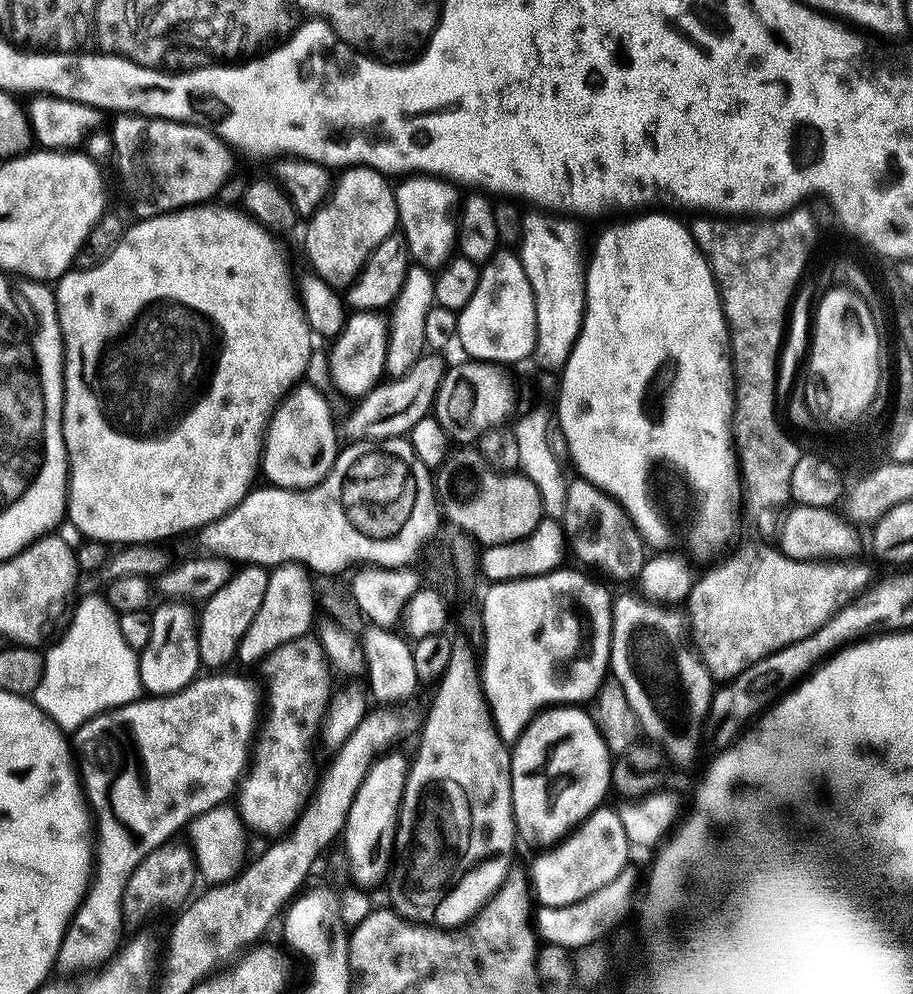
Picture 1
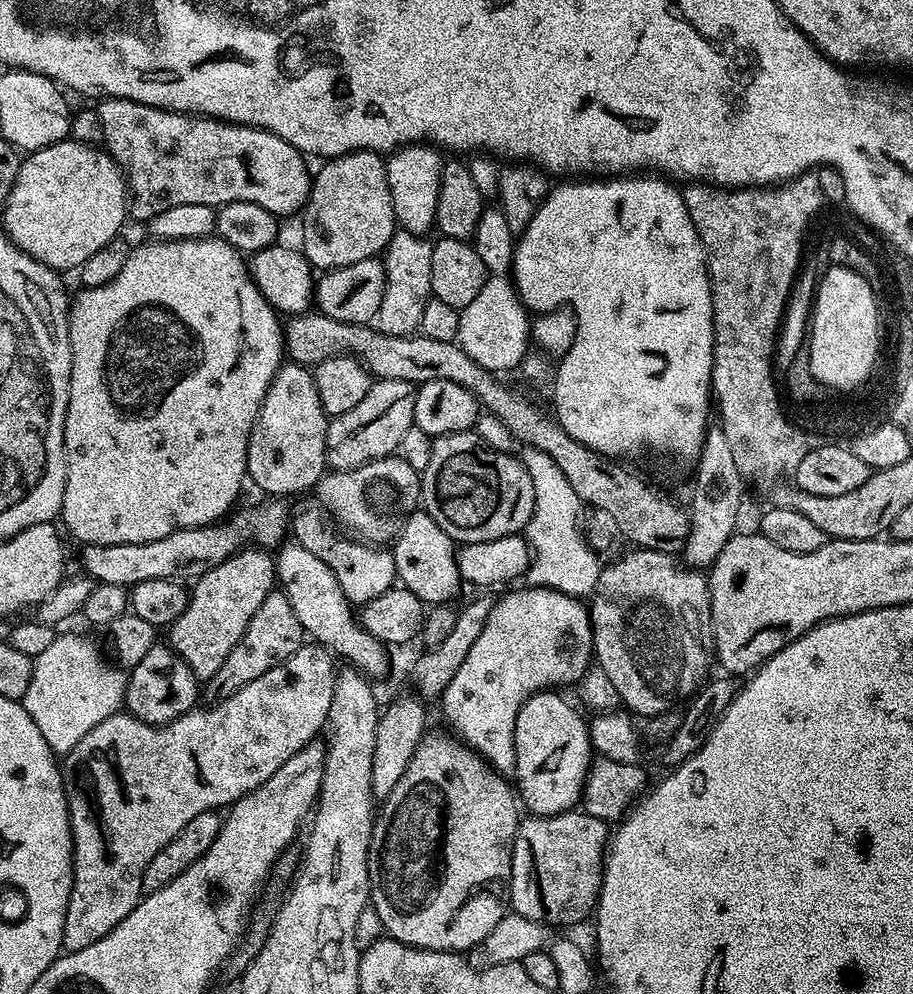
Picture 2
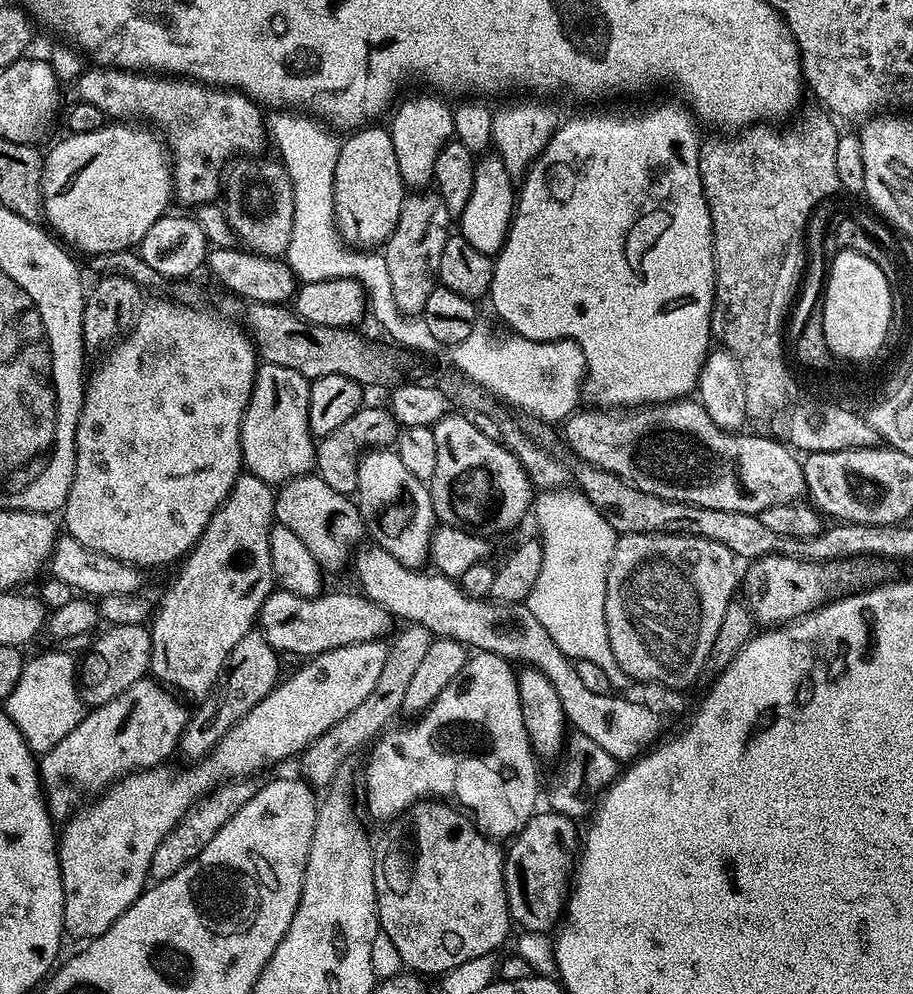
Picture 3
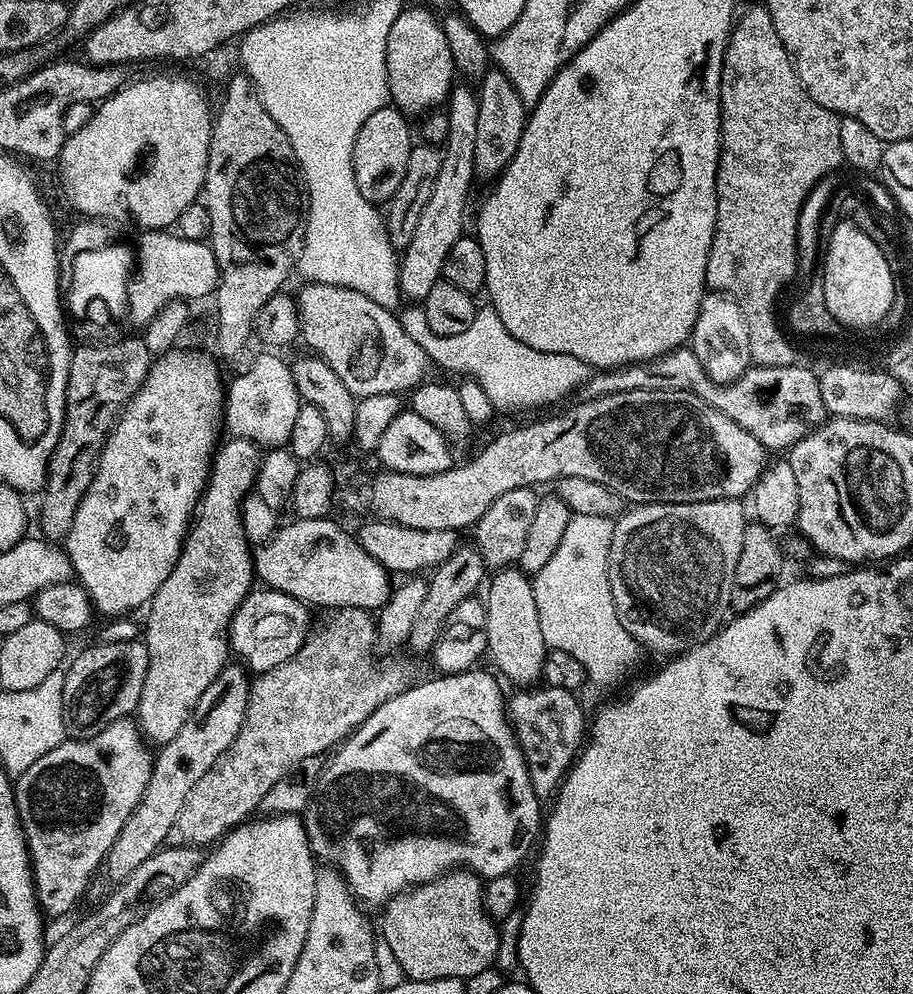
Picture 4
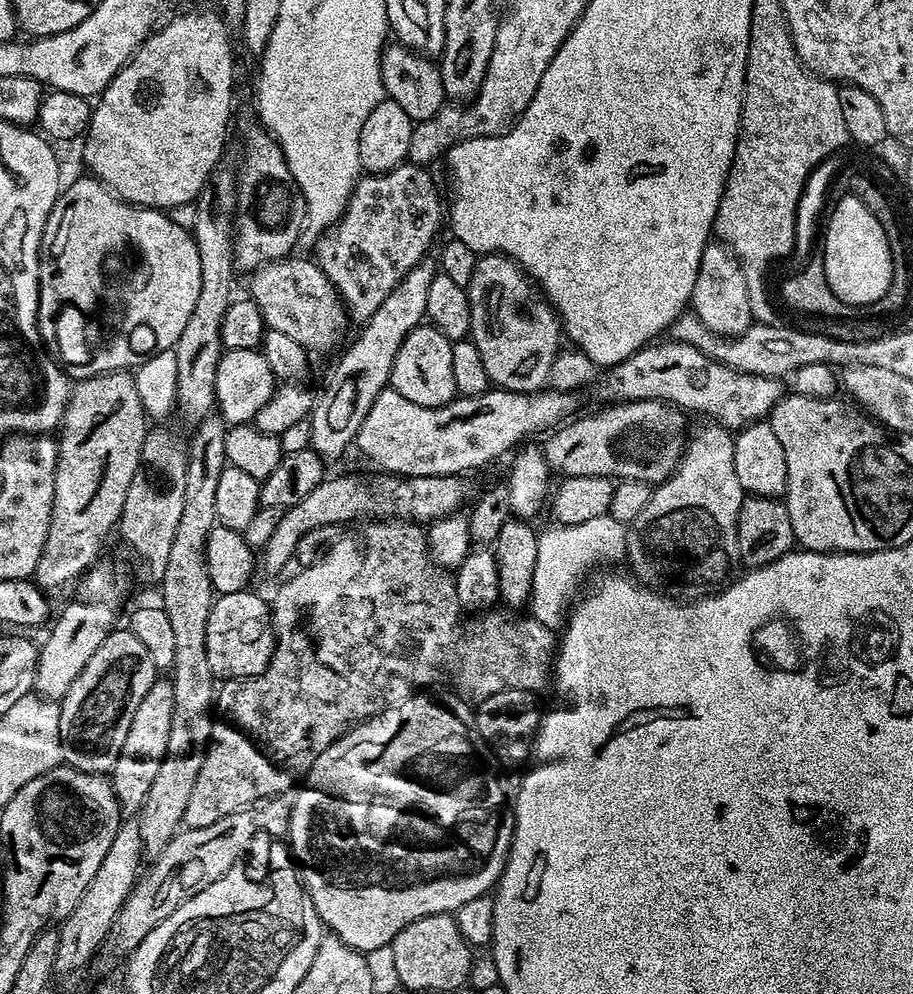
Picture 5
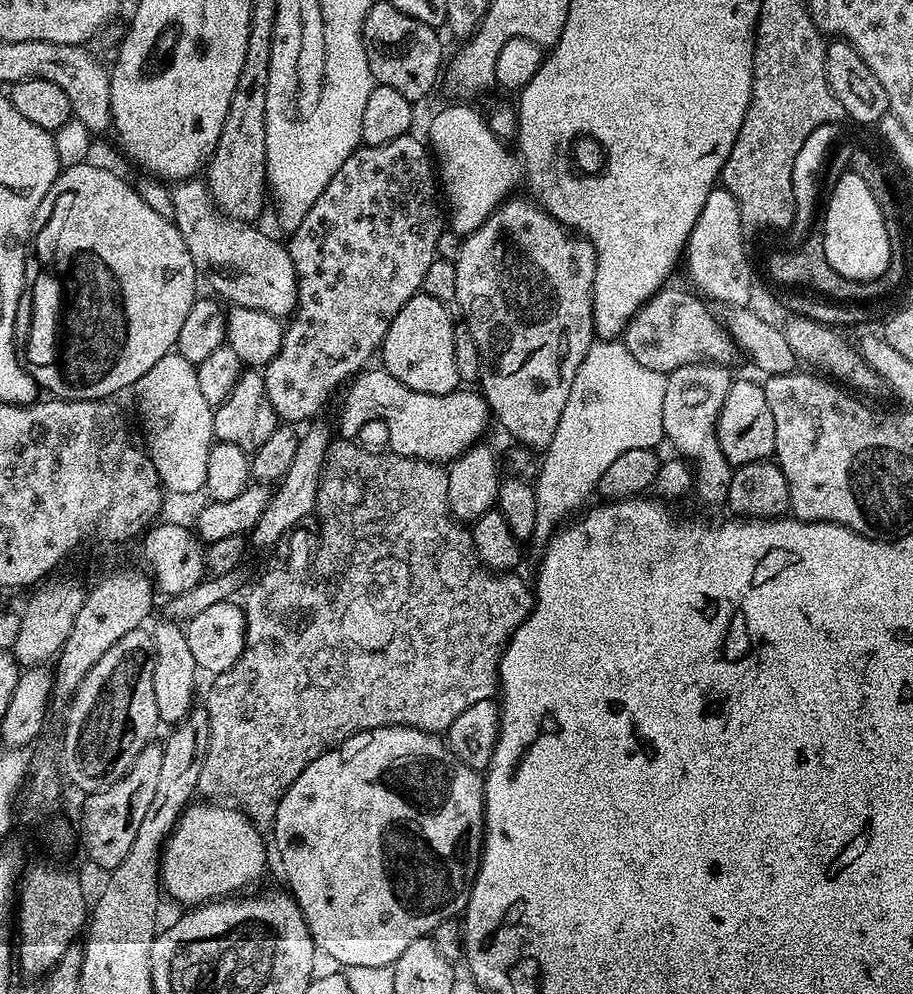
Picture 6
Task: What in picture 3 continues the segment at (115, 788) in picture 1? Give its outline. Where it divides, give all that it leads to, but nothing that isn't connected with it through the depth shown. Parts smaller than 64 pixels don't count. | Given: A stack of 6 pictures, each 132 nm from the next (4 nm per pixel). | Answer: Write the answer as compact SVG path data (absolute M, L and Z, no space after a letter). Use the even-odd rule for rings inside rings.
M383 639L367 640L361 644L338 646L322 654L305 659L304 664L293 676L285 675L262 702L239 720L226 735L213 746L212 751L197 759L193 768L184 768L175 772L168 766L153 766L135 774L129 774L116 781L88 809L77 811L63 825L58 840L60 853L60 872L64 891L64 931L69 937L77 936L80 942L91 942L102 935L131 904L144 893L150 877L150 858L154 850L178 826L178 822L196 804L204 799L219 784L230 780L252 778L255 772L276 764L279 760L299 757L304 749L317 740L330 726L342 722L354 706L358 706L374 690L378 674L382 674L385 665L388 644Z

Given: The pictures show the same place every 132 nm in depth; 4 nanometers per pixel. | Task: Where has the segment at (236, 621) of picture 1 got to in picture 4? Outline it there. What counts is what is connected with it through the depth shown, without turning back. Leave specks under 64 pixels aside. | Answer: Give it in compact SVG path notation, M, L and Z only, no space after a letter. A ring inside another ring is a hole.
M226 440L217 447L216 455L212 458L212 471L208 474L208 483L194 513L194 523L185 535L178 562L166 582L158 586L146 608L148 625L143 625L142 643L148 647L148 665L136 712L143 735L151 743L153 740L156 746L170 742L170 738L174 738L178 730L186 726L186 718L190 718L194 706L198 706L198 698L206 694L206 686L210 686L224 665L229 663L230 641L227 631L232 626L238 606L254 588L254 548L244 535L242 505L255 489L262 449L253 440Z

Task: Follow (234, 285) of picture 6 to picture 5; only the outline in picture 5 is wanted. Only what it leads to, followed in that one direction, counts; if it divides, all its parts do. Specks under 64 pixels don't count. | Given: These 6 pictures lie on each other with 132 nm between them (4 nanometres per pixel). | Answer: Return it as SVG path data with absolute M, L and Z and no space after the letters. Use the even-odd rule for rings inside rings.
M292 259L270 261L253 271L250 276L251 299L255 300L258 310L262 310L265 325L271 331L294 338L294 342L308 349L309 353L324 352L327 348L339 349L340 339L350 325L344 301L340 299L330 278L326 278L324 271L316 265L315 259Z

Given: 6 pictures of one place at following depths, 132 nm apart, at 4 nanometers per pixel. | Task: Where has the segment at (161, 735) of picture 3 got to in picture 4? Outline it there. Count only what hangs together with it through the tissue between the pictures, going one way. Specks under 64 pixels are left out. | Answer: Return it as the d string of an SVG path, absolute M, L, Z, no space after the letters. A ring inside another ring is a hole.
M135 719L115 720L89 740L65 738L50 754L42 754L30 770L14 780L16 813L20 816L20 827L24 829L24 840L28 843L28 856L32 860L32 881L36 883L36 900L49 917L64 916L84 896L88 879L103 865L108 851L114 846L126 818L134 814L146 782L150 782L153 753L144 749L146 745L142 729Z

